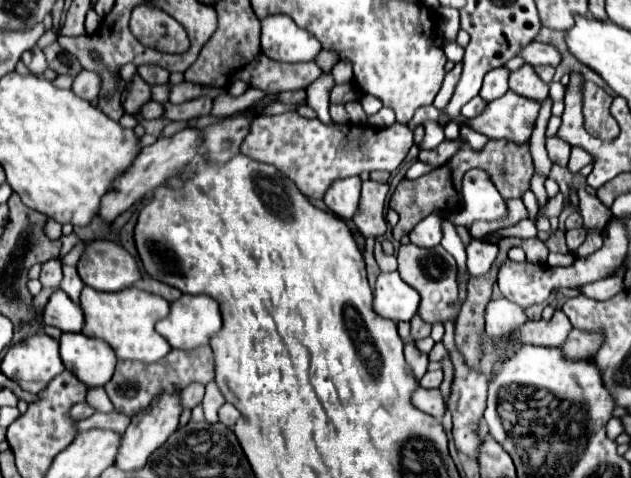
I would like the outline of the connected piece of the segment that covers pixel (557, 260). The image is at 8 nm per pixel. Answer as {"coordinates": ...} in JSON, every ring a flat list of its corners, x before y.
{"coordinates":[[550,252,546,264,551,267,569,266,574,262,574,260,575,256,570,253,560,254,560,253]]}

